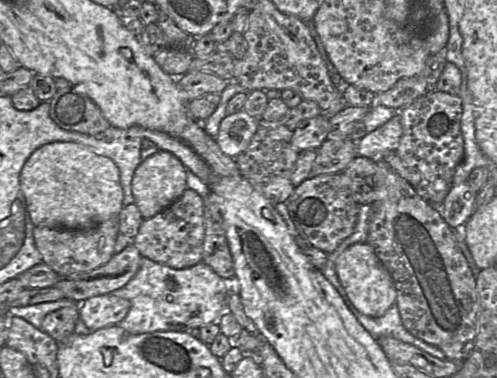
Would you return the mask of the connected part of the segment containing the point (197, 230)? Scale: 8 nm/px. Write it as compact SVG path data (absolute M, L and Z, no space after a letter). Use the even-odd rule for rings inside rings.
M186 188L168 207L142 221L132 244L142 257L174 269L183 269L202 261L204 236L203 198L195 191Z

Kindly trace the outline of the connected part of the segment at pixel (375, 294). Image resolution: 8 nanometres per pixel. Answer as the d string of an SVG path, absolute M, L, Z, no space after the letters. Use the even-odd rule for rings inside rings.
M356 243L347 247L335 262L336 274L351 304L362 314L381 317L396 303L394 282L367 243Z

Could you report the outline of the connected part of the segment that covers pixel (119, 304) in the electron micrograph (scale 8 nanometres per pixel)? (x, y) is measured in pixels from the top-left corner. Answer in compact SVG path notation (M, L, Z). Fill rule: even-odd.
M112 293L86 299L79 304L79 319L91 330L118 325L131 307L127 299Z

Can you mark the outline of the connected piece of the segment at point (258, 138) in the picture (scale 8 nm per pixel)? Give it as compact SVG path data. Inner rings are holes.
M259 119L257 131L249 145L235 158L240 175L273 205L286 202L295 189L291 175L299 153L292 146L292 136L293 132L281 121Z

